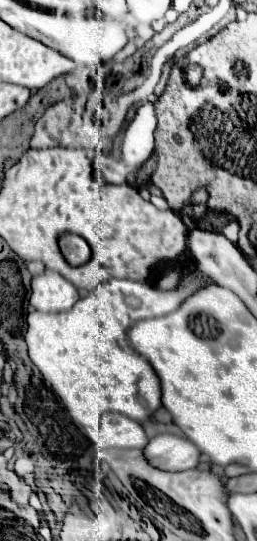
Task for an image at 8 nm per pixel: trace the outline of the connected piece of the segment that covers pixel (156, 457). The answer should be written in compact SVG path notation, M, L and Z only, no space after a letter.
M157 435L143 449L145 459L161 471L185 471L199 463L199 449L185 437Z

